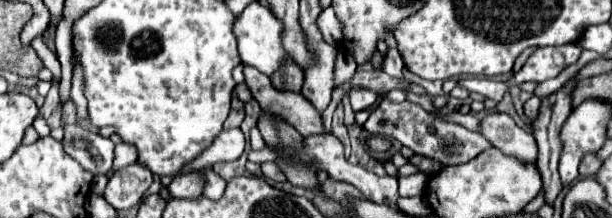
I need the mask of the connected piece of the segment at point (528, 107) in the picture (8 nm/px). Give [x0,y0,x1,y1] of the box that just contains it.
[523,96,541,124]

